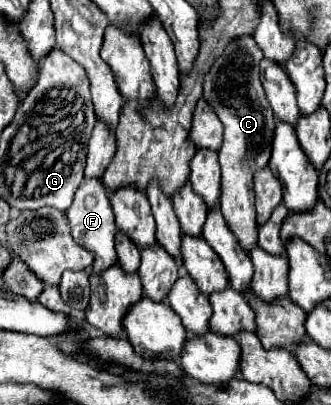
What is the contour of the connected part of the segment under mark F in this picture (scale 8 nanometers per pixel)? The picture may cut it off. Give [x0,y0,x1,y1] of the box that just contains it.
[67,177,117,273]

